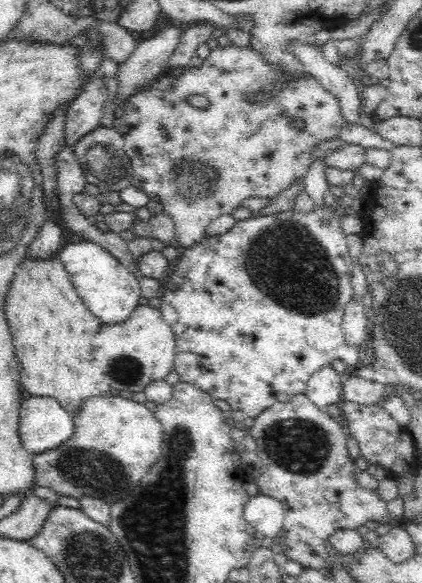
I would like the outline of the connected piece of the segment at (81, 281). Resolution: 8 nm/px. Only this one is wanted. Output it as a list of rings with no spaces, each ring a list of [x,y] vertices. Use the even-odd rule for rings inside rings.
[[[78,240],[59,251],[65,270],[70,274],[71,282],[81,297],[83,304],[100,320],[101,324],[119,324],[139,306],[142,294],[138,278],[129,271],[101,245]]]

